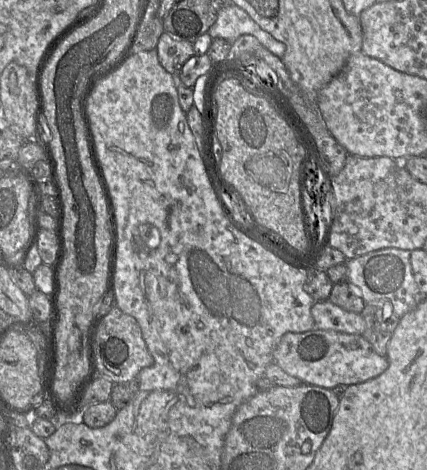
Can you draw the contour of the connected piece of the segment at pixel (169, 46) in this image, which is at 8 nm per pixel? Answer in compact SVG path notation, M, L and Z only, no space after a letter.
M166 32L160 36L156 51L160 64L172 76L178 75L185 62L195 55L192 42L175 39Z

